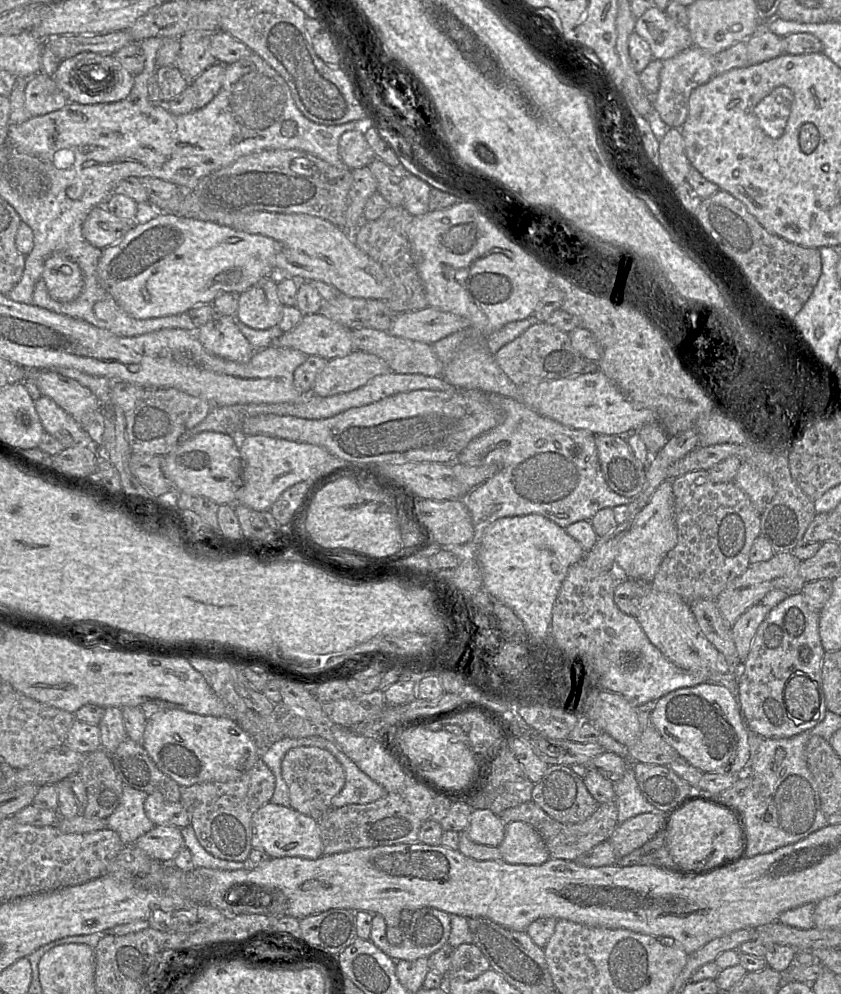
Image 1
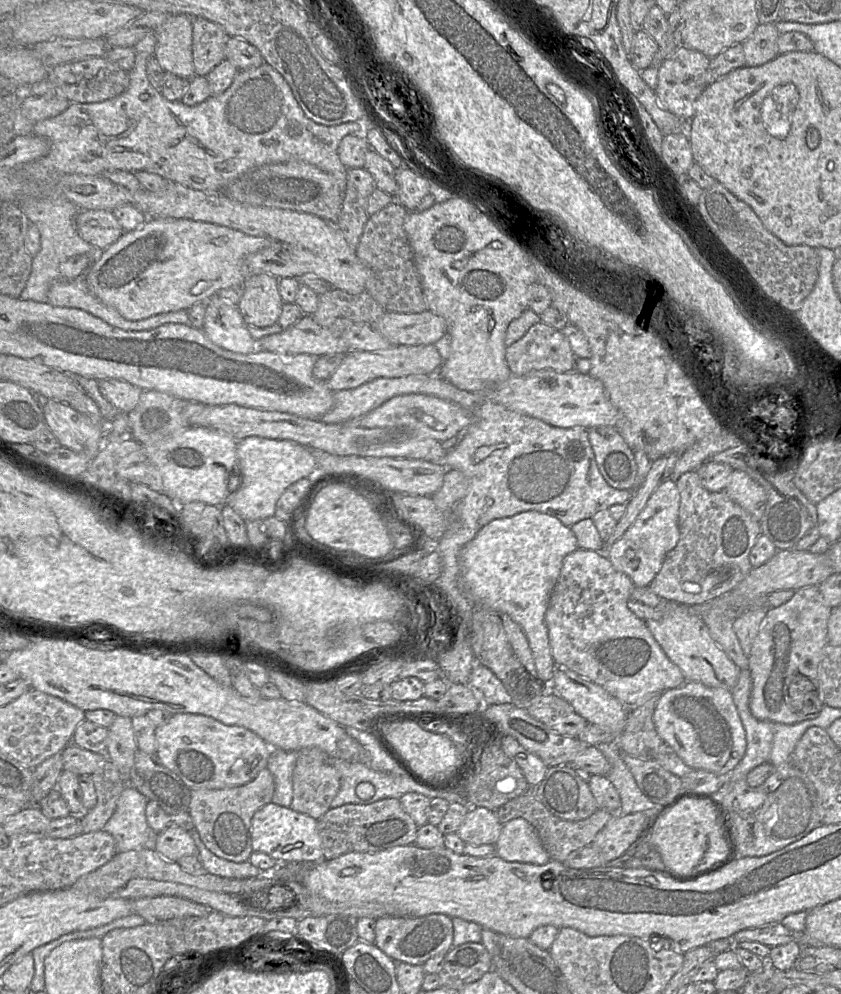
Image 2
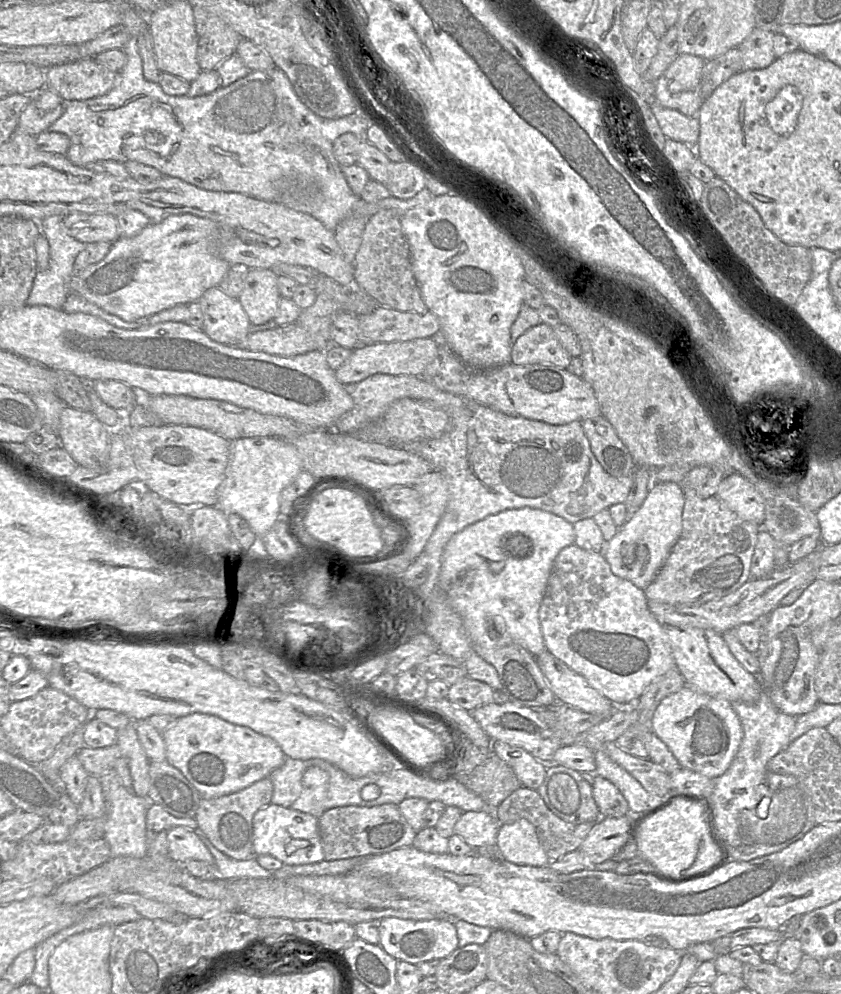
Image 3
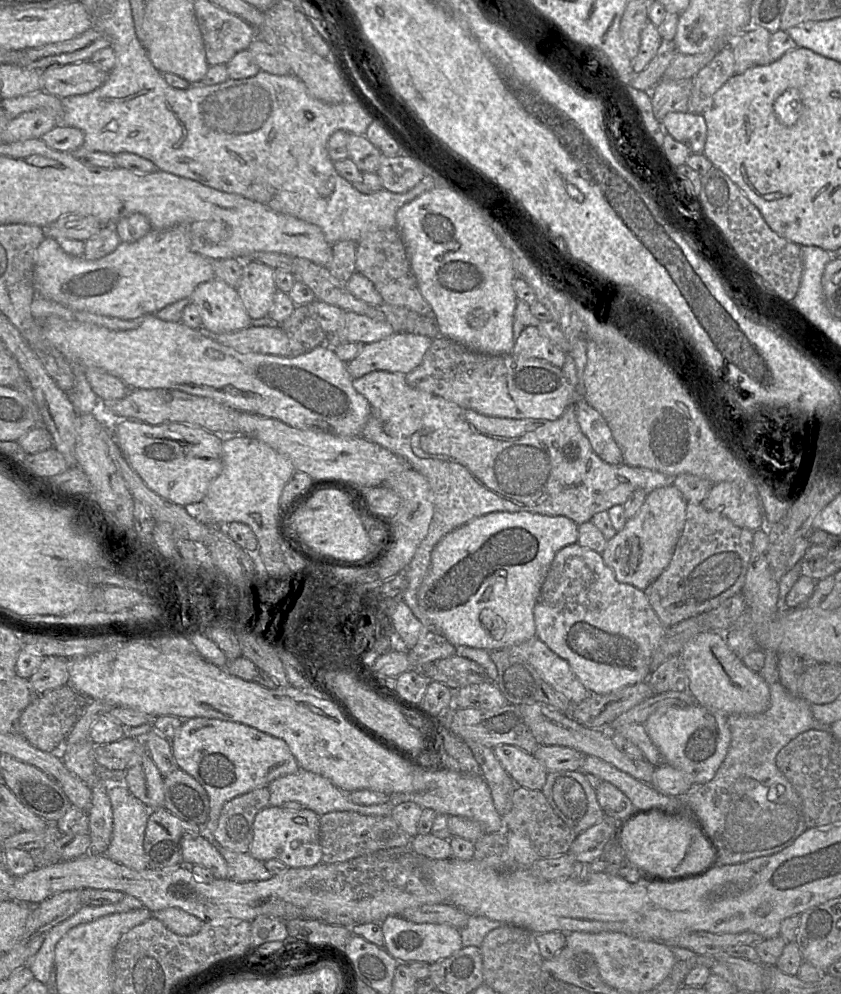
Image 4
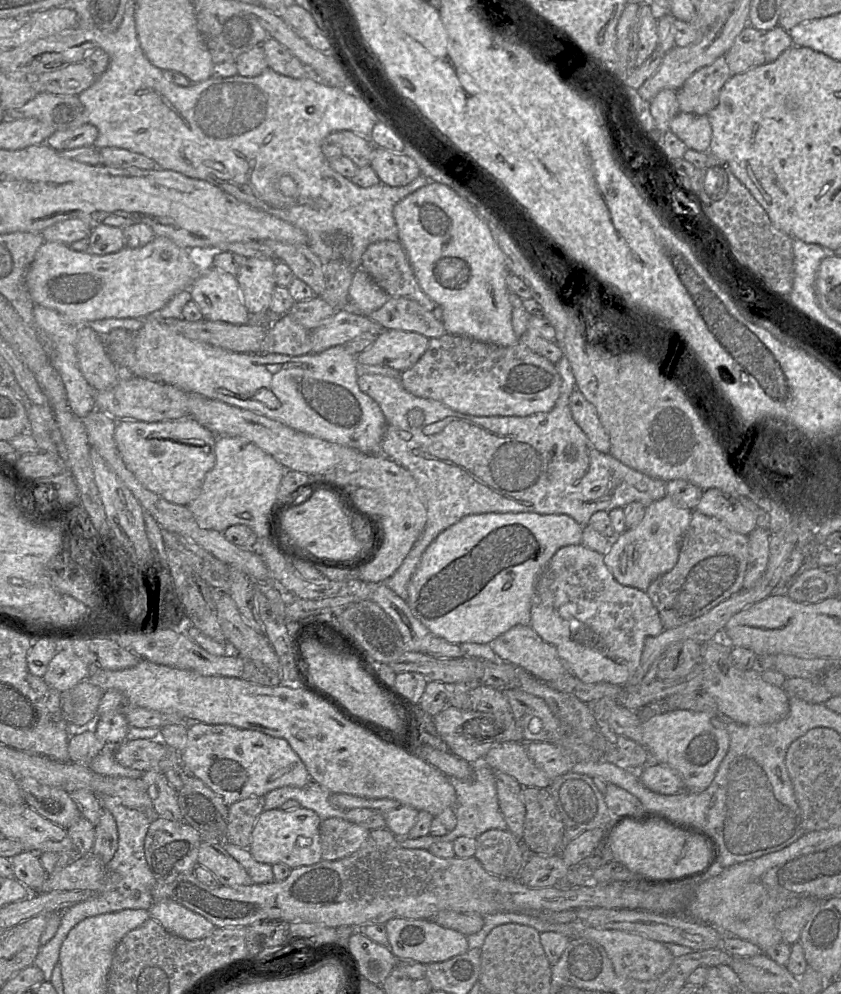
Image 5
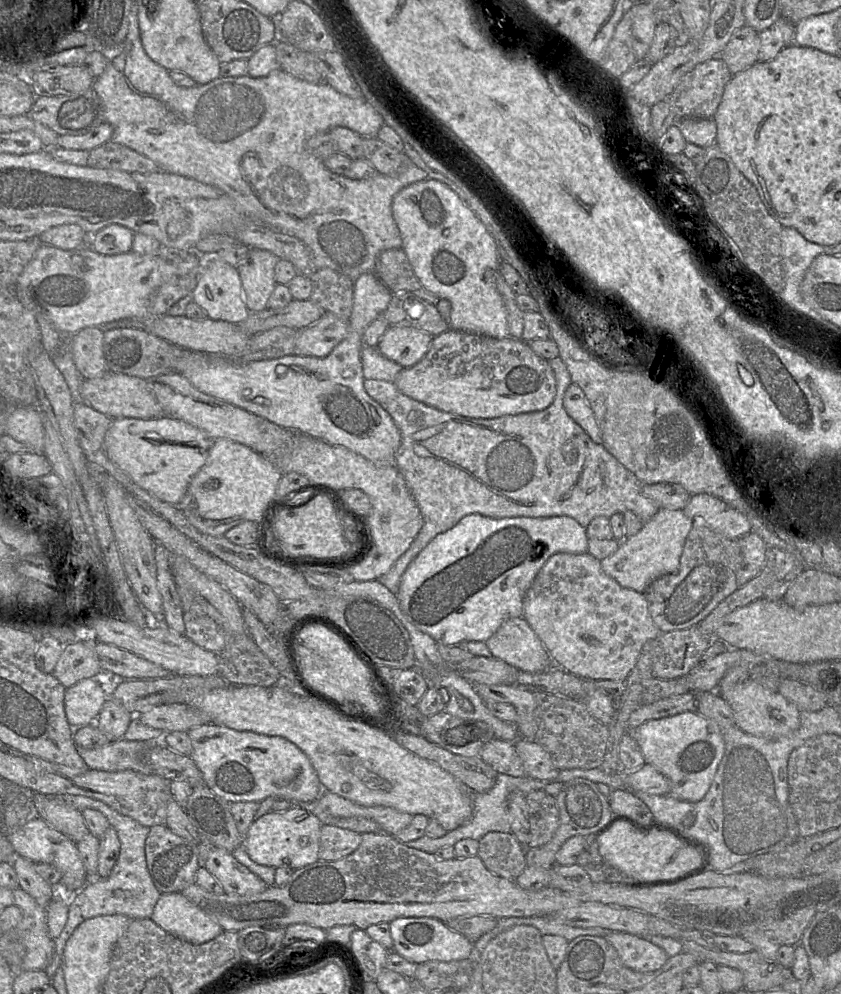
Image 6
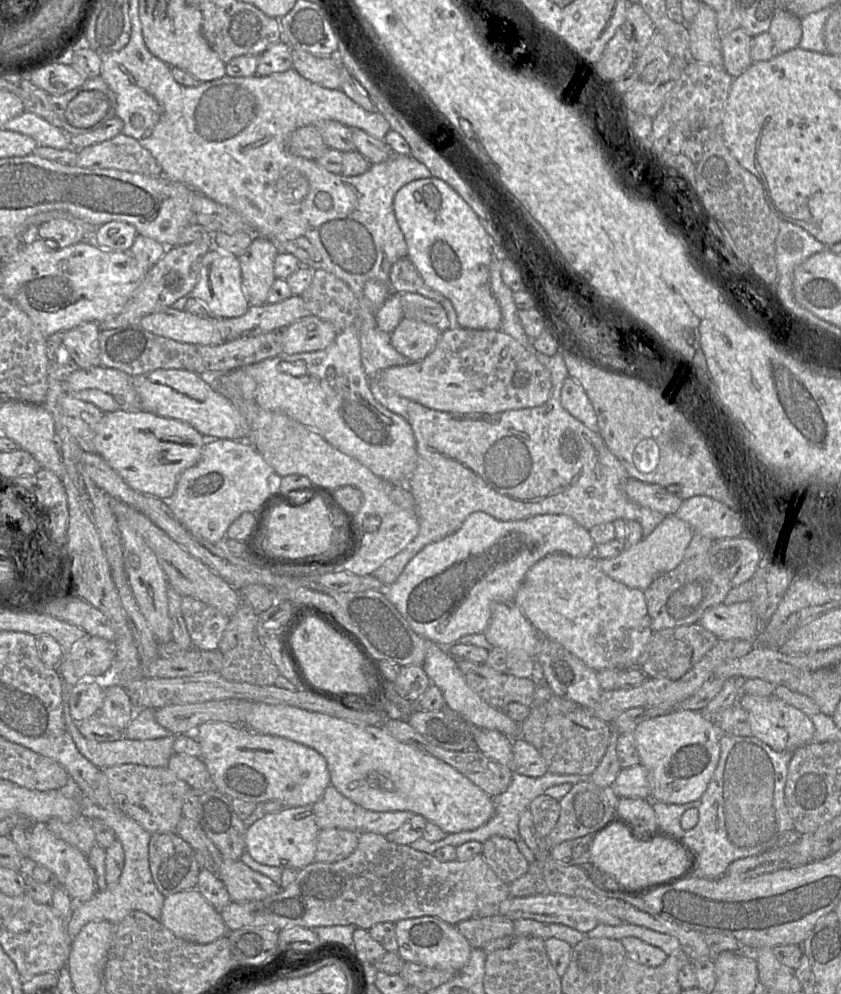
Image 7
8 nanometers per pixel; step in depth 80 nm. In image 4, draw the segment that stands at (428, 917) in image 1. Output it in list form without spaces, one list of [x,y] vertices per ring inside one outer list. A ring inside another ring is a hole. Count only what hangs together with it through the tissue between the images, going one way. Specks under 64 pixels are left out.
[[[388,916],[381,927],[386,951],[399,962],[424,961],[433,964],[463,948],[460,929],[448,924],[414,923],[401,916]]]

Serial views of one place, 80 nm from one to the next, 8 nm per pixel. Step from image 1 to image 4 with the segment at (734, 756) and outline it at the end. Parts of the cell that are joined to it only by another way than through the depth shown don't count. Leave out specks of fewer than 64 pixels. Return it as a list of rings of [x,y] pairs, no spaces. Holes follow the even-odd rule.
[[[700,704],[679,707],[664,705],[650,715],[644,728],[659,749],[664,763],[687,774],[695,785],[704,785],[716,775],[731,742],[728,716],[712,712]]]

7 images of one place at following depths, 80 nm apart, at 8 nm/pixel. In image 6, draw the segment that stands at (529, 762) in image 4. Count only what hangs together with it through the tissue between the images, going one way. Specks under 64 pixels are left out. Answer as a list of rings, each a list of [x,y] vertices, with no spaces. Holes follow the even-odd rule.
[[[494,738],[482,747],[480,757],[497,773],[513,777],[526,776],[514,742]]]

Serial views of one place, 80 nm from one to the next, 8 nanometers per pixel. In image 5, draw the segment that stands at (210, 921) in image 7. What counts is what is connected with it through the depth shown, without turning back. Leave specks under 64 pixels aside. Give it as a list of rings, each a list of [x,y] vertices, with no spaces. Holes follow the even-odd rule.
[[[170,899],[155,901],[148,911],[166,931],[184,939],[205,938],[216,928],[205,917]]]

